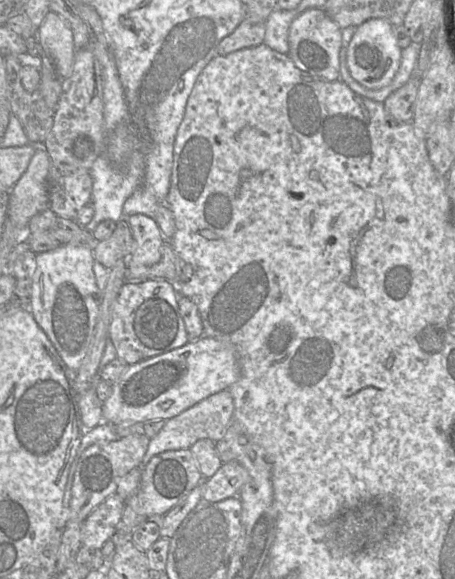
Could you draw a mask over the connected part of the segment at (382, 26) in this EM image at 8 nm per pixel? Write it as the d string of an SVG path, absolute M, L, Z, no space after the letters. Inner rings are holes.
M382 18L369 19L356 28L348 45L347 68L362 86L368 89L383 88L391 83L400 66L401 50L390 22Z

